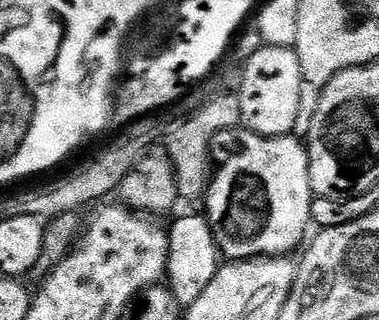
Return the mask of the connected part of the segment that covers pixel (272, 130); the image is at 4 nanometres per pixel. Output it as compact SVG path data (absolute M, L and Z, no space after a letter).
M262 46L259 49L259 52L254 52L247 58L246 69L242 72L242 85L236 89L242 115L241 127L256 136L289 136L296 126L296 113L300 111L300 58L293 48Z

